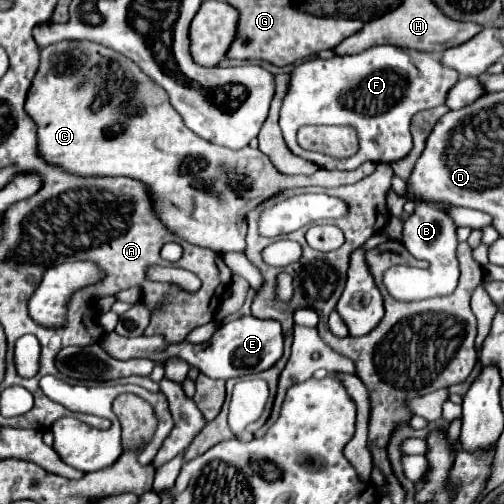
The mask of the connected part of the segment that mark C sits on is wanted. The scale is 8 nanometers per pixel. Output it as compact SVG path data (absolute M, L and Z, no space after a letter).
M62 41L40 49L40 67L26 97L26 113L36 123L38 155L78 177L132 177L150 189L156 219L176 237L216 253L244 251L246 213L258 203L288 187L338 187L360 181L374 171L366 161L354 171L316 171L312 175L286 175L260 149L228 149L200 139L172 109L168 95L124 55L90 41Z

